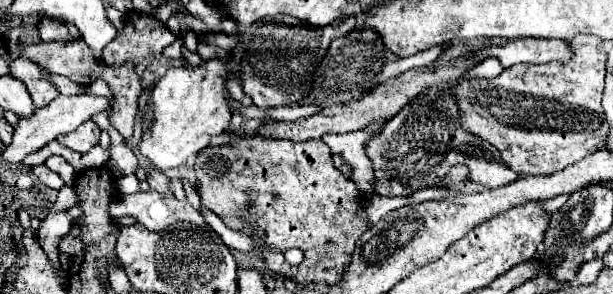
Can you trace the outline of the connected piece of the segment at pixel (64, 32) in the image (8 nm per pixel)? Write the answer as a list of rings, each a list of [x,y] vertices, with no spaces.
[[[43,18],[39,22],[39,36],[41,36],[43,42],[51,42],[51,40],[69,42],[69,40],[81,38],[81,34],[75,26],[65,24],[65,22],[51,22],[49,18]]]

